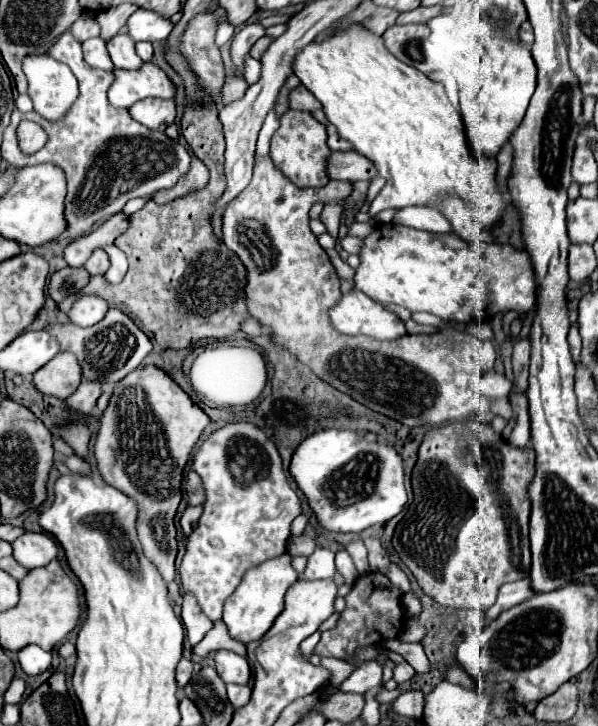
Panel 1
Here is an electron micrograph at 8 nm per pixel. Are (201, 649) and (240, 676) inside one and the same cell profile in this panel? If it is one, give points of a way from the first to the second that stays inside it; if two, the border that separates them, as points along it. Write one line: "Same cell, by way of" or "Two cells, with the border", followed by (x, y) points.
Two cells, with the border (212, 656), (214, 653), (217, 653), (217, 650), (227, 649), (232, 650), (233, 652), (240, 654), (241, 656), (246, 657)

